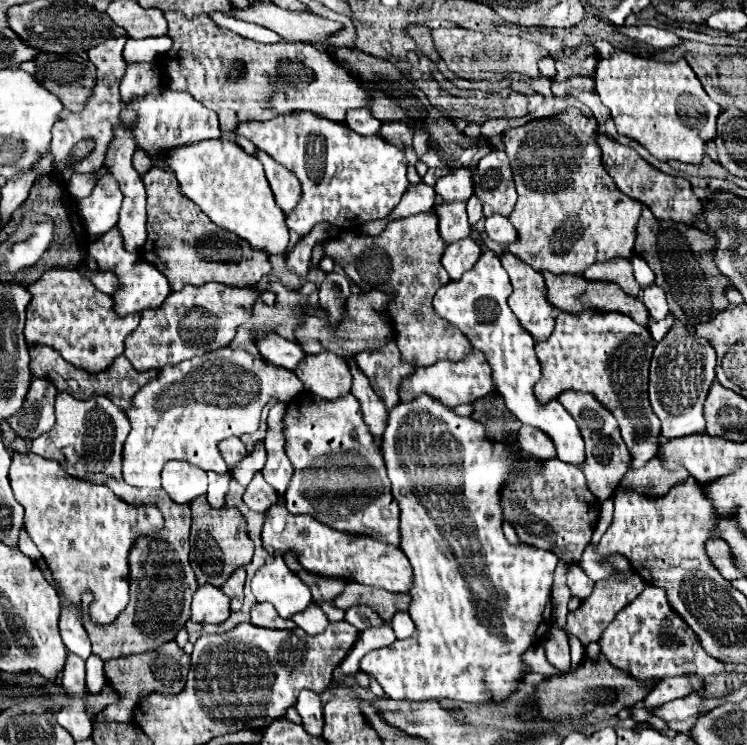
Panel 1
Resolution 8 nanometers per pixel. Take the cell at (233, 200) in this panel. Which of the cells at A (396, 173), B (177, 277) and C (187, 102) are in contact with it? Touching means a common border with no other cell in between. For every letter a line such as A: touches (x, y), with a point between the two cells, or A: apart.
A: touches (286, 224)
B: touches (187, 195)
C: touches (190, 145)

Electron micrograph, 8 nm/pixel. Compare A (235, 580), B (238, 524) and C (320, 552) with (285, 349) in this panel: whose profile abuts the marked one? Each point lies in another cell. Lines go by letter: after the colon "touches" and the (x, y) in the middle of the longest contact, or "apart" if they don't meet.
A: apart
B: apart
C: apart

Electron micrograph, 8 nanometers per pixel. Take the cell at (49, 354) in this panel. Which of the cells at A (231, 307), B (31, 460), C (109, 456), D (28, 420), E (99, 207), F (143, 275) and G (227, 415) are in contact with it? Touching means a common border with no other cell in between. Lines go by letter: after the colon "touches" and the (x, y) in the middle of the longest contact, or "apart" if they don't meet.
A: touches (135, 368)
B: apart
C: touches (94, 396)
D: touches (49, 378)
E: apart
F: apart
G: touches (139, 390)

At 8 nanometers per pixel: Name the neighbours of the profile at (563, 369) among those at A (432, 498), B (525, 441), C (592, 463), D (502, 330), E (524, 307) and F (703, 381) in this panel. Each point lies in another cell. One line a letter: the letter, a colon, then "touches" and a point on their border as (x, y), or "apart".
A: apart
B: apart
C: touches (609, 412)
D: touches (540, 378)
E: touches (551, 331)
F: touches (648, 391)

